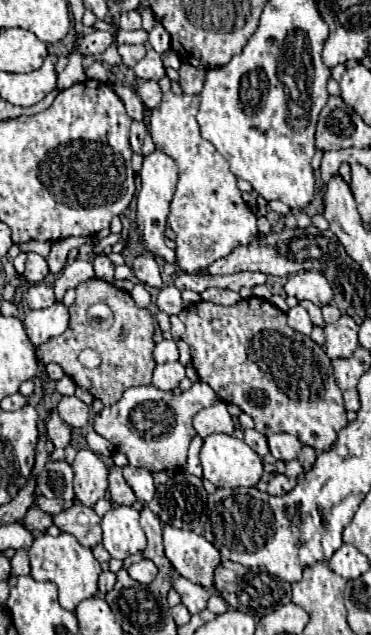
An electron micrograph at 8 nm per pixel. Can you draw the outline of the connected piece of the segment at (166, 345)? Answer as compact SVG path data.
M174 339L170 341L160 341L154 349L154 359L156 363L166 363L166 361L178 361L178 345Z

